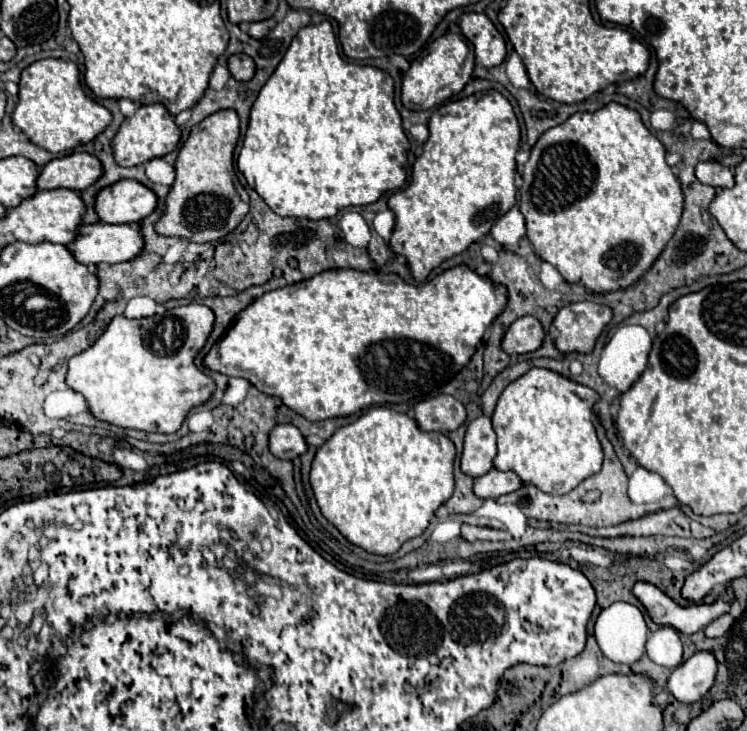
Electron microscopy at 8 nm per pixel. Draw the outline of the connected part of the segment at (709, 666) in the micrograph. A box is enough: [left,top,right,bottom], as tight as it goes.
[668,652,718,702]

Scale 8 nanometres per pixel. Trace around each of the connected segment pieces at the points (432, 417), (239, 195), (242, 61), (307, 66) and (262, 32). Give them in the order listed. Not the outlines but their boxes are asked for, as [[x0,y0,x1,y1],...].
[[414,394,466,432],[154,110,248,244],[228,54,254,82],[238,20,410,220],[248,18,276,38]]

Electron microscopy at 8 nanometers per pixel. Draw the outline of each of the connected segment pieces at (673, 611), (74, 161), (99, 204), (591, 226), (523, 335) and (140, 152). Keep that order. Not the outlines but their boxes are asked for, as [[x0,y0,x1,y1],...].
[[632,582,730,634],[38,152,102,190],[94,180,156,224],[518,102,684,292],[500,316,544,354],[112,104,180,166]]

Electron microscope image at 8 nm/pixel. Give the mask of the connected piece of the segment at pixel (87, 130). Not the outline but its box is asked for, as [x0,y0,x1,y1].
[12,60,110,154]

